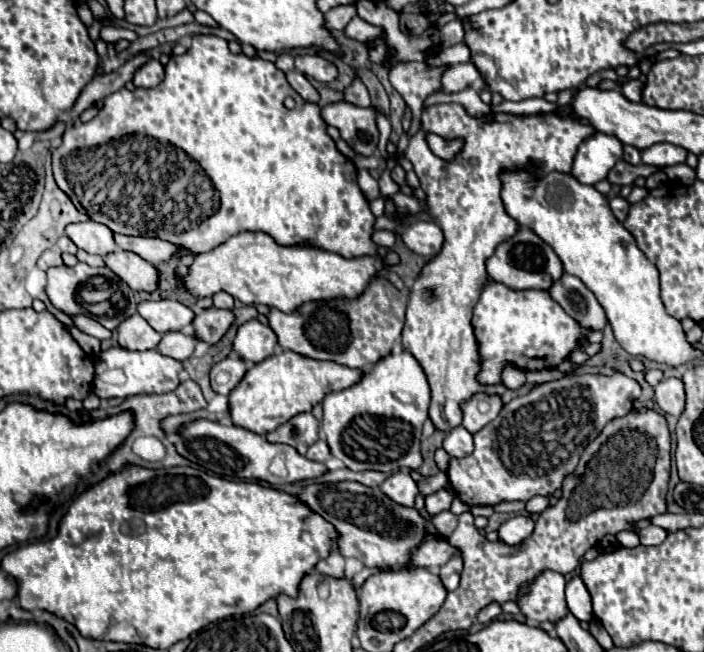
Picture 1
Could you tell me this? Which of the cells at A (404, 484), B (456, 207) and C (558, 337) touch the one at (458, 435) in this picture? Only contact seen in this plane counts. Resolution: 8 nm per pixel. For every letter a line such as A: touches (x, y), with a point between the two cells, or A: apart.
A: apart
B: touches (453, 427)
C: apart

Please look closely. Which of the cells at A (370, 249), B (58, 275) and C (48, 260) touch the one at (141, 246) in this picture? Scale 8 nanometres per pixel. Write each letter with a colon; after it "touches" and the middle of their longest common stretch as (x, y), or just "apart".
A: touches (151, 236)
B: apart
C: apart

